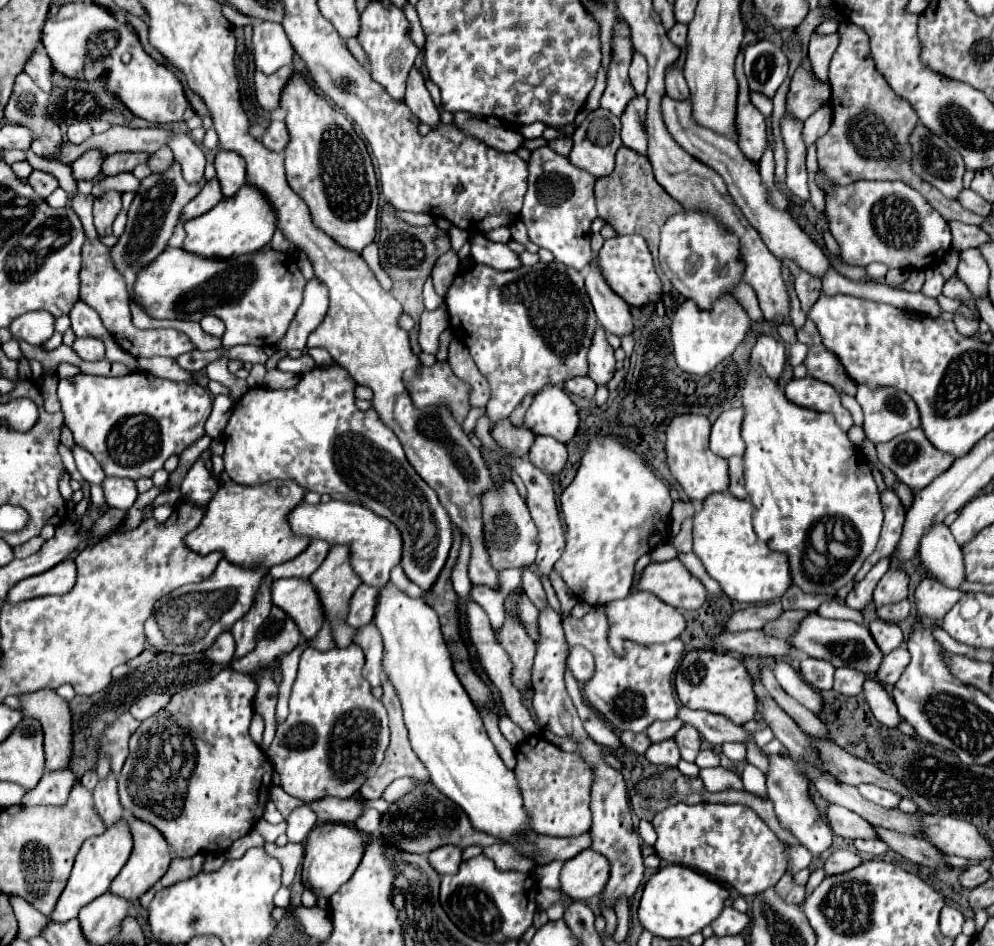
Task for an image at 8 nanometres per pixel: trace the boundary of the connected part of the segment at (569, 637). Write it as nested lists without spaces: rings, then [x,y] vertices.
[[[592,608],[584,618],[576,620],[568,616],[563,620],[563,629],[566,642],[570,646],[584,646],[594,654],[596,660],[596,674],[592,680],[584,686],[584,698],[586,702],[604,716],[608,724],[612,724],[614,730],[624,732],[644,732],[654,722],[666,722],[676,716],[676,692],[672,690],[672,674],[676,672],[676,666],[680,664],[680,658],[684,654],[682,640],[672,640],[668,644],[656,644],[656,646],[636,646],[628,644],[628,652],[624,658],[616,658],[616,654],[610,650],[606,632],[608,632],[608,620],[604,618],[604,608]]]

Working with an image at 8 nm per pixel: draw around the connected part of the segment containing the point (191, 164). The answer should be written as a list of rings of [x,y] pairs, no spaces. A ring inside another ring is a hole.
[[[172,132],[166,144],[172,150],[174,160],[182,166],[184,180],[198,182],[204,176],[204,164],[206,164],[202,148],[184,132]]]

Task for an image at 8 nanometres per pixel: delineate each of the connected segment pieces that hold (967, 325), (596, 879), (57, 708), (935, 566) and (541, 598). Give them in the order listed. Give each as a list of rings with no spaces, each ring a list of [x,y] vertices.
[[[956,316],[954,322],[956,322],[956,328],[960,328],[960,332],[962,332],[964,336],[976,336],[976,334],[978,334],[978,322],[966,320],[966,318],[962,318],[962,316]]]
[[[582,850],[576,858],[564,862],[560,872],[560,888],[572,900],[588,900],[598,896],[608,882],[608,860],[592,850]]]
[[[40,690],[38,694],[26,694],[20,696],[22,700],[22,714],[30,718],[38,718],[44,728],[44,750],[46,750],[46,770],[64,770],[70,766],[72,760],[72,714],[68,708],[68,702],[62,700],[54,690]]]
[[[944,522],[932,524],[924,532],[920,540],[920,558],[924,568],[930,570],[944,586],[958,588],[964,582],[962,552]]]
[[[524,570],[522,588],[524,588],[524,592],[528,594],[528,598],[532,600],[532,604],[534,604],[538,610],[544,610],[544,608],[546,608],[546,594],[544,594],[544,588],[542,588],[540,580],[538,580],[530,570]]]

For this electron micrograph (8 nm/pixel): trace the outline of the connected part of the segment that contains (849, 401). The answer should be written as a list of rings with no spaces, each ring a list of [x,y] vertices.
[[[837,390],[837,392],[840,394],[842,405],[849,409],[850,413],[852,414],[852,418],[855,425],[862,426],[864,416],[862,409],[856,399],[854,397],[848,396],[844,394],[841,390]]]

